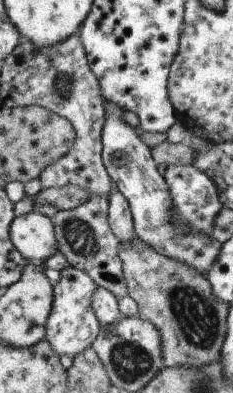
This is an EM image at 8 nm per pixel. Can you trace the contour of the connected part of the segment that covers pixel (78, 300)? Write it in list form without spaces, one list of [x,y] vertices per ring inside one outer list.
[[[64,268],[59,274],[58,283],[53,285],[52,307],[45,321],[43,339],[59,356],[74,357],[90,346],[98,335],[100,325],[91,308],[91,295],[97,290],[97,285],[85,271],[76,268]]]

